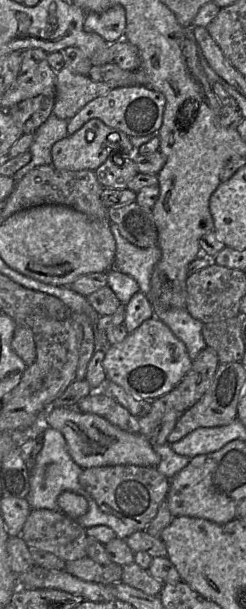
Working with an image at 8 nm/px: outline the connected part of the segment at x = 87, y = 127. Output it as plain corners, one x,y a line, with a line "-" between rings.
97,118
87,121
74,134
57,141
51,149
52,165
63,170
93,170
95,171
106,159
114,153
122,152
128,154
131,159
136,153
130,137
124,132
107,126

